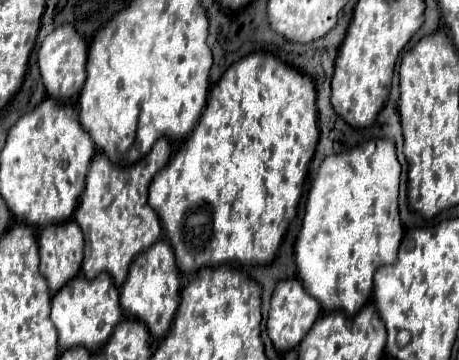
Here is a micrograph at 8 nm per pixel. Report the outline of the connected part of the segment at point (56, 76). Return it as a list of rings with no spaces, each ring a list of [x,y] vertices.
[[[63,24],[55,28],[43,40],[37,54],[37,64],[39,64],[39,72],[47,88],[47,94],[59,100],[69,100],[71,96],[75,96],[85,82],[85,62],[87,62],[87,42],[79,36],[79,32],[71,24]]]

